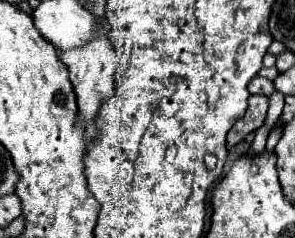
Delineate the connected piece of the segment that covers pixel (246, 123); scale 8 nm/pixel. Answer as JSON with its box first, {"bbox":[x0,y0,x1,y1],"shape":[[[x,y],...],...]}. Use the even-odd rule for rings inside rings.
{"bbox":[228,96,268,146],"shape":[[[250,96],[246,114],[232,126],[232,130],[228,134],[228,144],[234,146],[240,140],[244,140],[248,134],[258,130],[264,124],[266,110],[268,110],[268,98],[266,96]]]}

